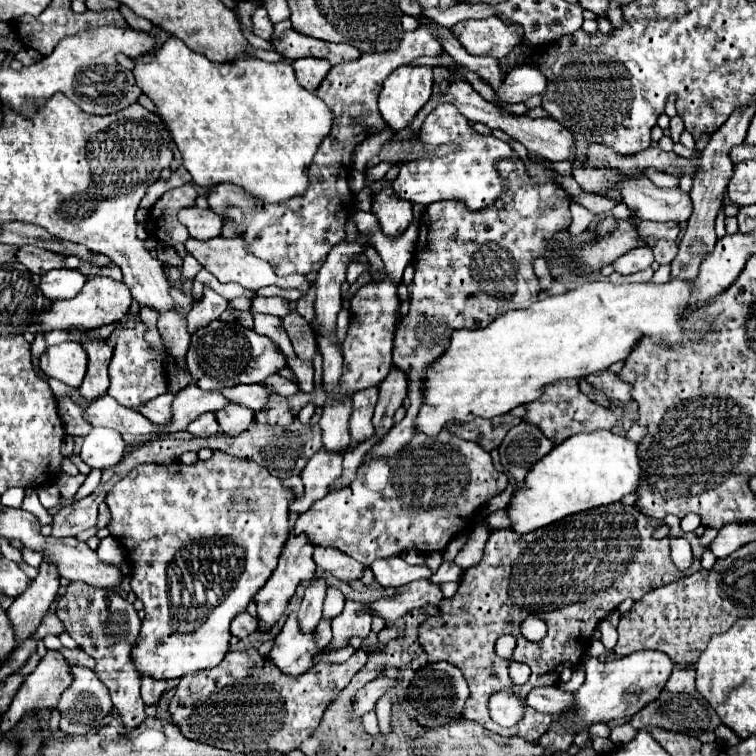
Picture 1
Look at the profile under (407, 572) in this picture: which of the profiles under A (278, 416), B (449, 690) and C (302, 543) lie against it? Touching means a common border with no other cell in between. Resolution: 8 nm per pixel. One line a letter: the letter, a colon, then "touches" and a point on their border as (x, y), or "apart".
A: apart
B: apart
C: apart

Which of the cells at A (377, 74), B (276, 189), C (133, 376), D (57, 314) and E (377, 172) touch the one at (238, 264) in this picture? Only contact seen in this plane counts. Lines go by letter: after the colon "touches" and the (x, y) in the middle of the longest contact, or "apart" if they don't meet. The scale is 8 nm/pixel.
A: touches (267, 261)
B: apart
C: apart
D: apart
E: apart

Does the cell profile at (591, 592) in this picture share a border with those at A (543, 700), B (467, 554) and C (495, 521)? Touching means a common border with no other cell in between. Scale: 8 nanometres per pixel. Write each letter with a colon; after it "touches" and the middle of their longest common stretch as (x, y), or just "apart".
A: touches (541, 685)
B: touches (482, 554)
C: touches (500, 528)

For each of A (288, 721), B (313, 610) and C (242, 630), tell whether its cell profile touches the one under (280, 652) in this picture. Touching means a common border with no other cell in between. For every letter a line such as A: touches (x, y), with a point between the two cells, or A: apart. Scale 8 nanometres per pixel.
A: touches (288, 673)
B: touches (299, 625)
C: apart

